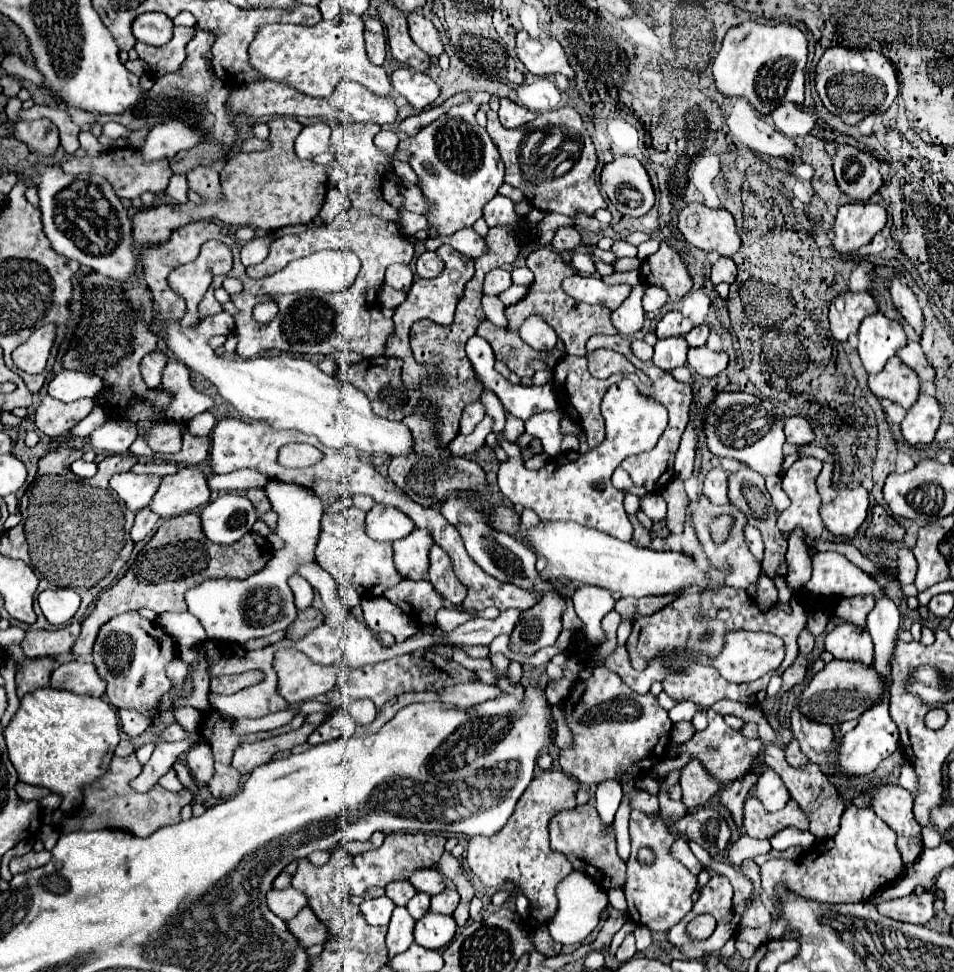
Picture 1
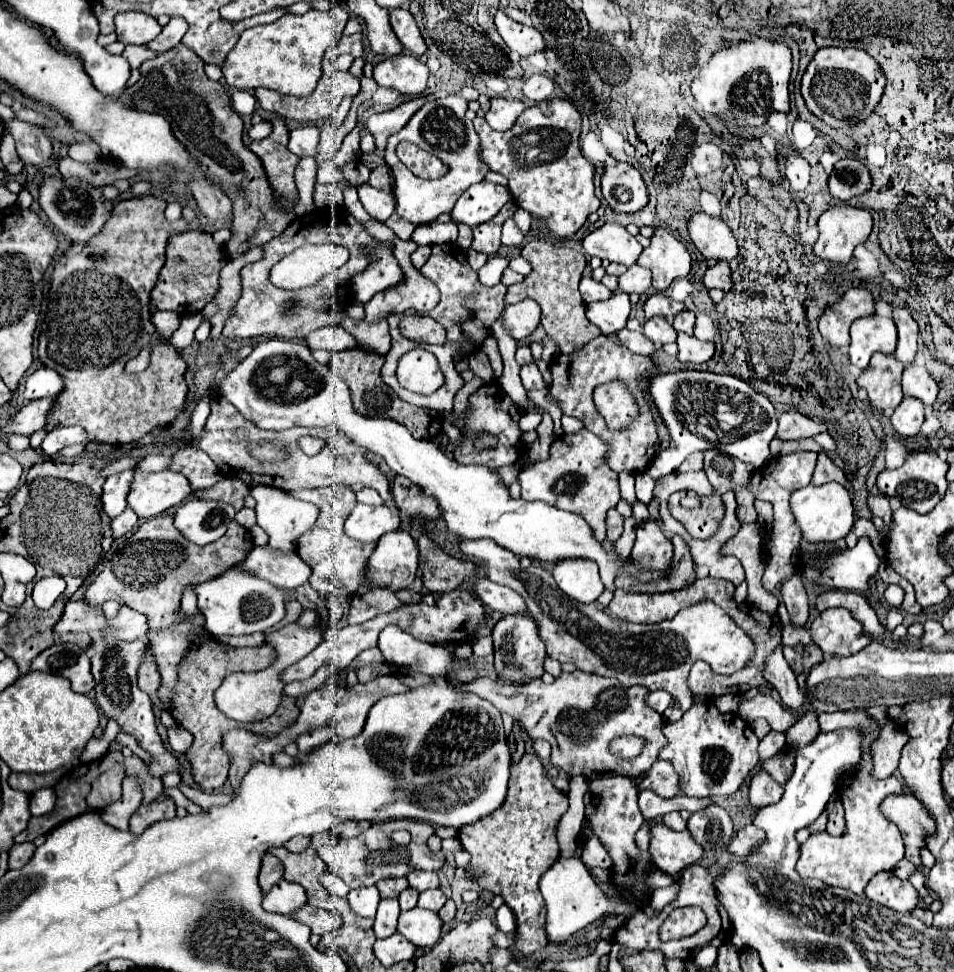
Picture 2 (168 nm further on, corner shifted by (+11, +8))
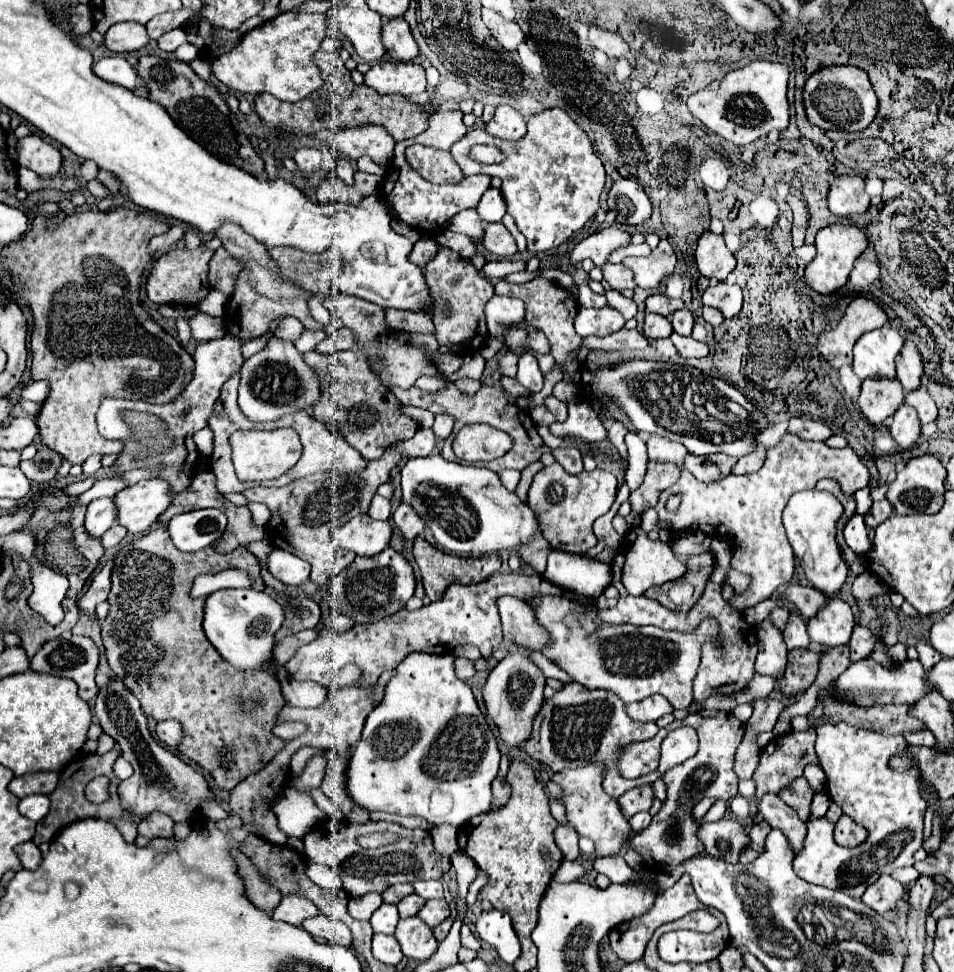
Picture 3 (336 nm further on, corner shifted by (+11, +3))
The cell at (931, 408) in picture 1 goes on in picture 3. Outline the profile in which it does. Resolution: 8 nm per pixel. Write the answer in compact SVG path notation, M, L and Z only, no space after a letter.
M901 405L893 415L893 423L891 423L889 431L901 447L905 447L905 449L913 447L919 439L919 431L921 431L917 411L909 405Z

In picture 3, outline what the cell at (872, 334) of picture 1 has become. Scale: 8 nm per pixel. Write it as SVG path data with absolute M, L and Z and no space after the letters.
M891 325L861 335L855 343L853 371L859 379L895 377L895 357L903 347L903 337Z

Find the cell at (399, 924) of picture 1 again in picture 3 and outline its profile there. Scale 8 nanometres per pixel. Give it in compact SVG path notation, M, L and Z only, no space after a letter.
M381 905L371 917L371 927L375 933L393 933L397 921L399 921L397 905Z

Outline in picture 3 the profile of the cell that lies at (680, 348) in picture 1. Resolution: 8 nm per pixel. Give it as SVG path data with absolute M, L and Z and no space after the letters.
M647 313L645 315L645 325L643 325L643 333L647 339L667 339L673 333L671 321L663 315L655 315L655 313Z

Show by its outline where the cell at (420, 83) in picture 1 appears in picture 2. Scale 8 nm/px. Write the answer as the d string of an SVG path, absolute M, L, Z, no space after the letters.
M397 54L375 64L373 78L379 86L399 90L401 94L421 94L427 88L429 70L415 56Z

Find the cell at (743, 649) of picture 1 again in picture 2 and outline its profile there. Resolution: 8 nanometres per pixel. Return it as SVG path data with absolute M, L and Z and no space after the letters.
M491 540L461 542L461 552L467 554L469 558L483 562L489 570L489 580L509 586L511 590L515 590L523 596L523 600L529 608L529 614L537 624L539 638L547 646L549 658L555 658L559 662L573 662L577 666L577 670L587 672L587 674L617 678L627 688L645 686L647 690L667 690L679 700L679 706L683 712L687 712L693 704L691 692L687 688L687 674L689 674L689 668L693 666L693 662L705 660L715 672L733 674L733 672L741 670L753 656L753 650L755 650L753 640L747 638L747 634L743 634L743 630L739 630L739 626L735 626L735 622L731 622L731 618L719 606L715 606L711 600L703 600L697 606L683 608L671 620L663 620L657 624L631 624L631 622L623 622L617 618L613 620L607 614L607 610L603 606L599 606L597 602L581 604L573 598L567 600L567 594L563 594L555 586L555 580L551 578L549 570L541 568L541 572L525 572L519 564L519 558L515 558L515 554L511 554L509 550L499 550L499 546L495 546L495 542L491 542Z

